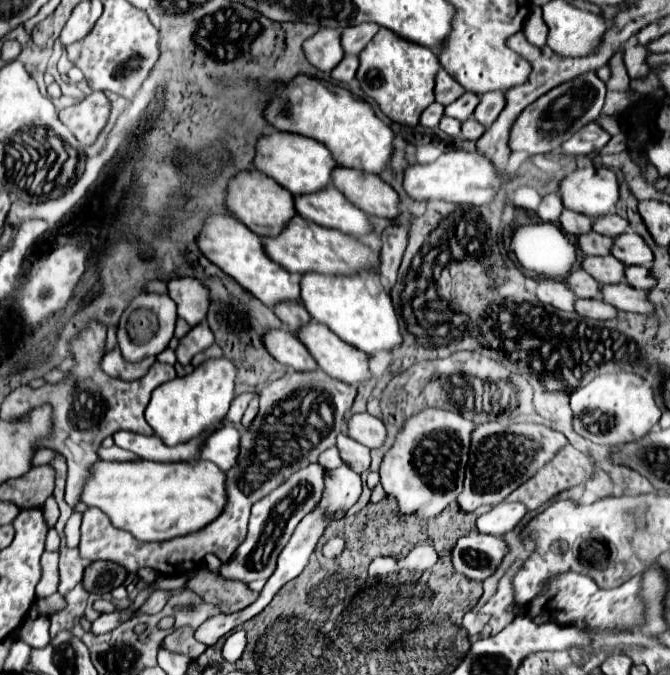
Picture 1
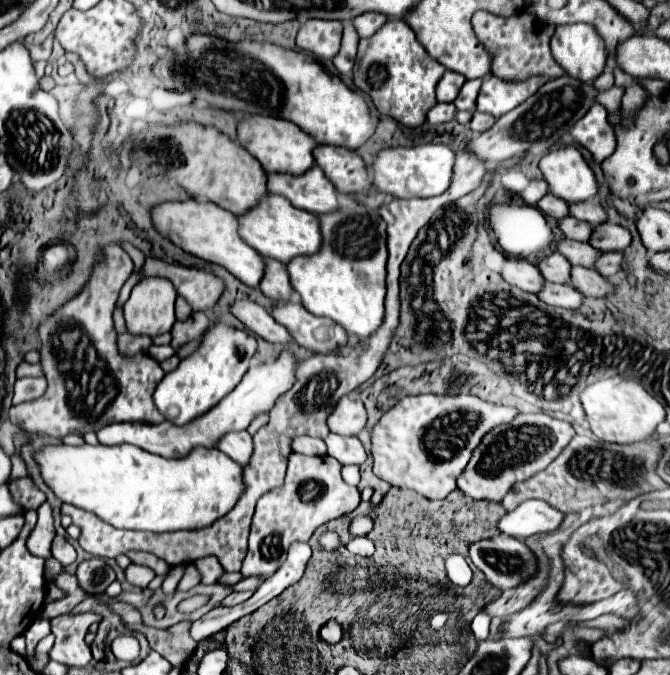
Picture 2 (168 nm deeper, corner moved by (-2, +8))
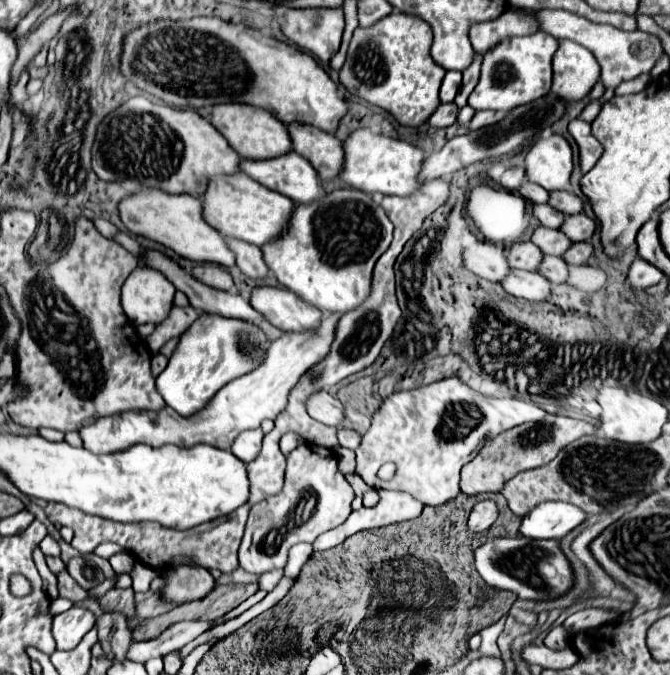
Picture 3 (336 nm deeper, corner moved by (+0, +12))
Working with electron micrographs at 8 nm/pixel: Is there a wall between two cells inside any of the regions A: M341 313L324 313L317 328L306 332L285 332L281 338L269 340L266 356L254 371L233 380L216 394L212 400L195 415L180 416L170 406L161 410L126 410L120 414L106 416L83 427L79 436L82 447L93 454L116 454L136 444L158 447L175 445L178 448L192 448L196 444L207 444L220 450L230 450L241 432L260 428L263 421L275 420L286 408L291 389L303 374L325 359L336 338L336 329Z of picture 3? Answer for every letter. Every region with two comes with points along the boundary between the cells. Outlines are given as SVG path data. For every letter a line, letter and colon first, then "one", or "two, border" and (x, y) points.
A: one

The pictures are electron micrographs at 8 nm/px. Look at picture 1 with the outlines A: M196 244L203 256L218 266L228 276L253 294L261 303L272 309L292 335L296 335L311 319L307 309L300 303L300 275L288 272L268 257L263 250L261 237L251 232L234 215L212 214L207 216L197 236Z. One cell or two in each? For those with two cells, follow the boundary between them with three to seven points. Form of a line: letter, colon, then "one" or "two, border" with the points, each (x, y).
A: two, border (298, 302), (278, 302), (271, 308)

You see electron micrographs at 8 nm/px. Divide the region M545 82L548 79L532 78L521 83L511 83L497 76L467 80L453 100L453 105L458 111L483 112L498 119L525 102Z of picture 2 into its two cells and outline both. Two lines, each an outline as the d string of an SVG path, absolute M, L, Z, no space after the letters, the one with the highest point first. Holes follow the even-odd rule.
M488 76L483 79L477 96L476 111L498 119L525 102L525 99L537 92L540 85L545 82L548 82L548 79L532 78L521 83L511 83L497 76Z
M473 79L467 80L455 100L453 100L453 105L458 111L466 111L472 113L476 111L476 100L479 96L479 91L481 89L483 79Z

